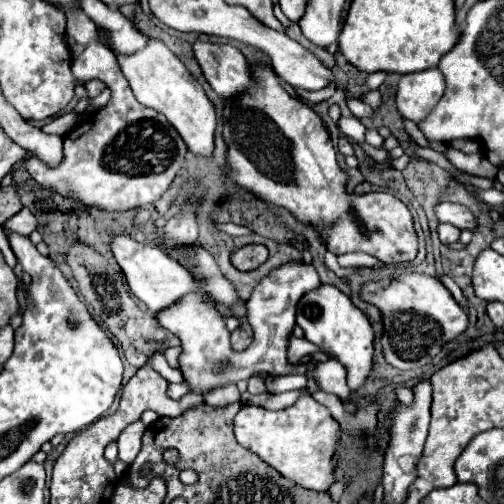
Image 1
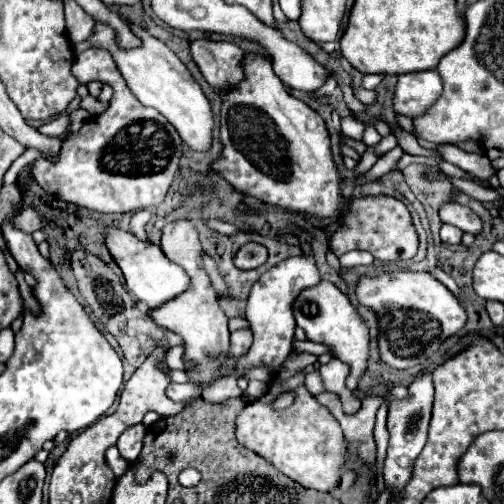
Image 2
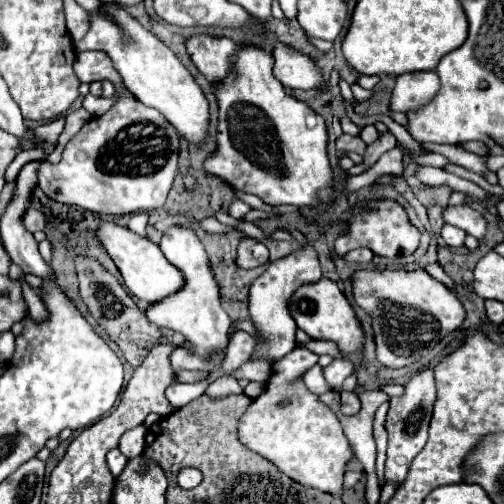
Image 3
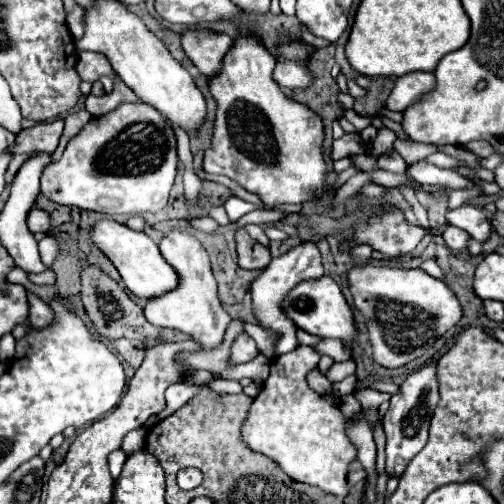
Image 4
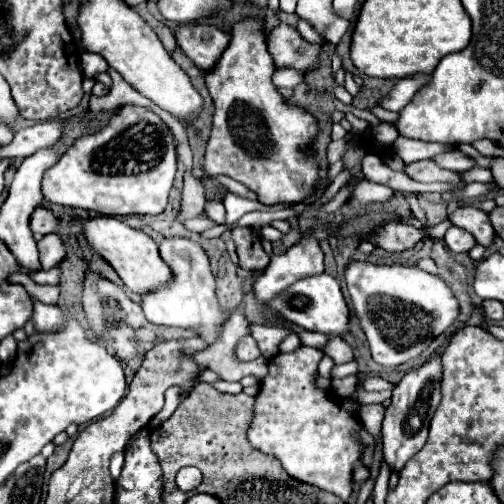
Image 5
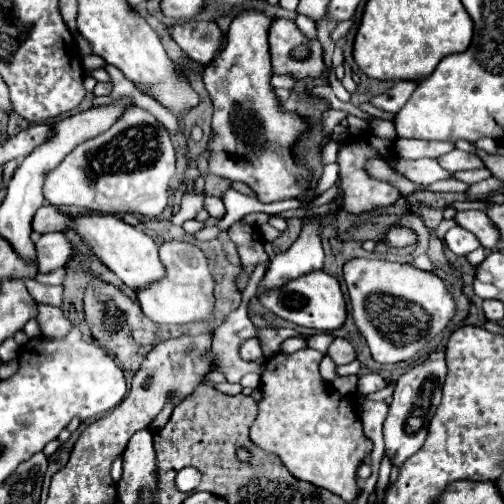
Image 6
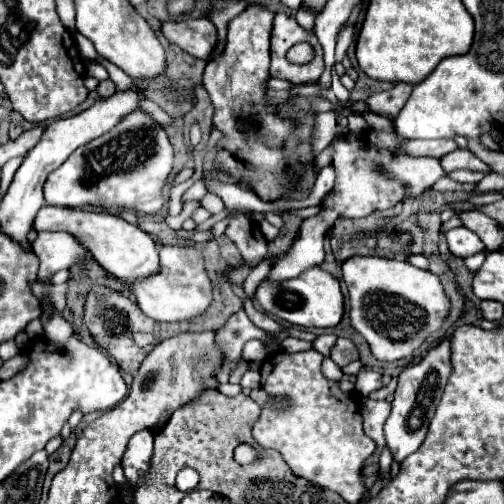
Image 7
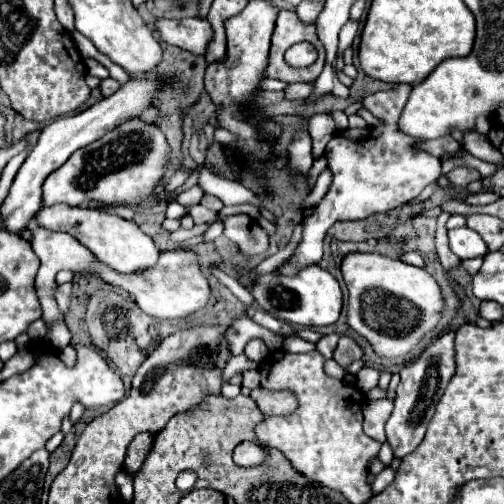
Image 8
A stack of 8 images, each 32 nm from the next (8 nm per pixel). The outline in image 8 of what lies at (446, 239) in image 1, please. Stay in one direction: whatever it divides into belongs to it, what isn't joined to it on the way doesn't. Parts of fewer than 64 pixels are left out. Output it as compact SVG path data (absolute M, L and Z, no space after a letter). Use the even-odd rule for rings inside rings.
M464 226L464 228L454 228L448 232L450 238L450 248L452 252L460 258L460 260L468 260L468 258L480 258L488 254L488 246L482 240L482 236L478 232L474 232L472 228Z

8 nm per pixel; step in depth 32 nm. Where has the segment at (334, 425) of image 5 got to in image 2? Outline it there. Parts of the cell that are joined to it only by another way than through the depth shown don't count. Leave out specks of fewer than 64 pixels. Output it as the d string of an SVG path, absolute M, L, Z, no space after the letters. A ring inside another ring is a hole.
M292 352L284 364L280 366L280 372L276 372L272 386L268 392L258 398L256 402L248 404L244 412L236 418L236 436L240 444L274 464L280 472L288 474L292 480L296 480L302 486L316 488L322 492L332 492L340 484L340 468L344 466L348 458L348 442L342 434L342 428L338 420L330 414L326 406L322 406L308 390L306 386L298 386L292 390L294 402L292 406L284 410L274 410L272 402L284 394L282 382L296 376L298 372L304 372L308 366L316 362L314 354L308 352Z

